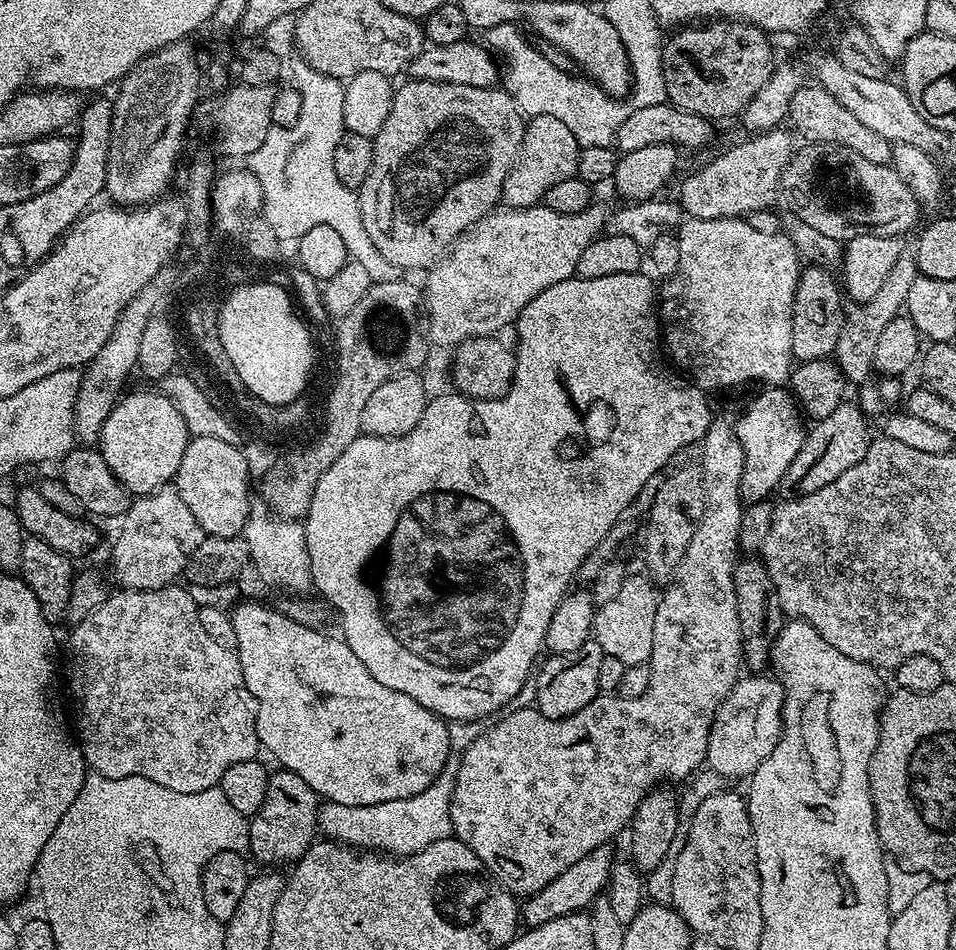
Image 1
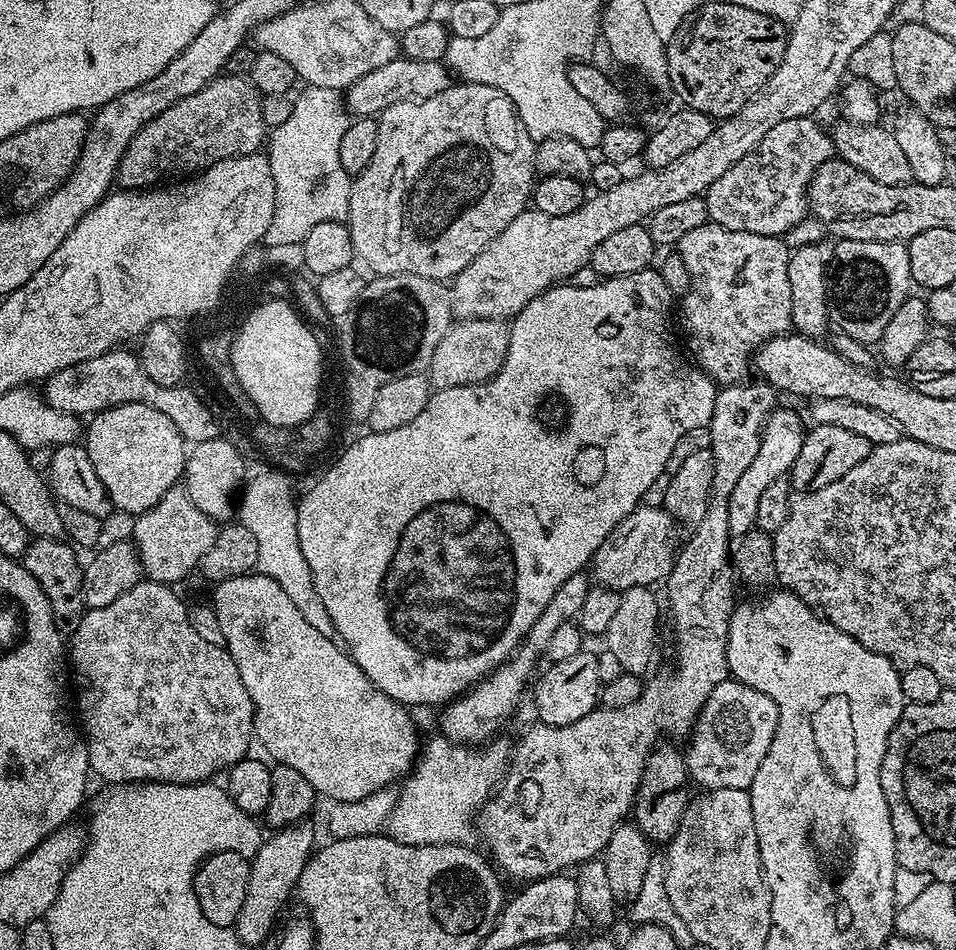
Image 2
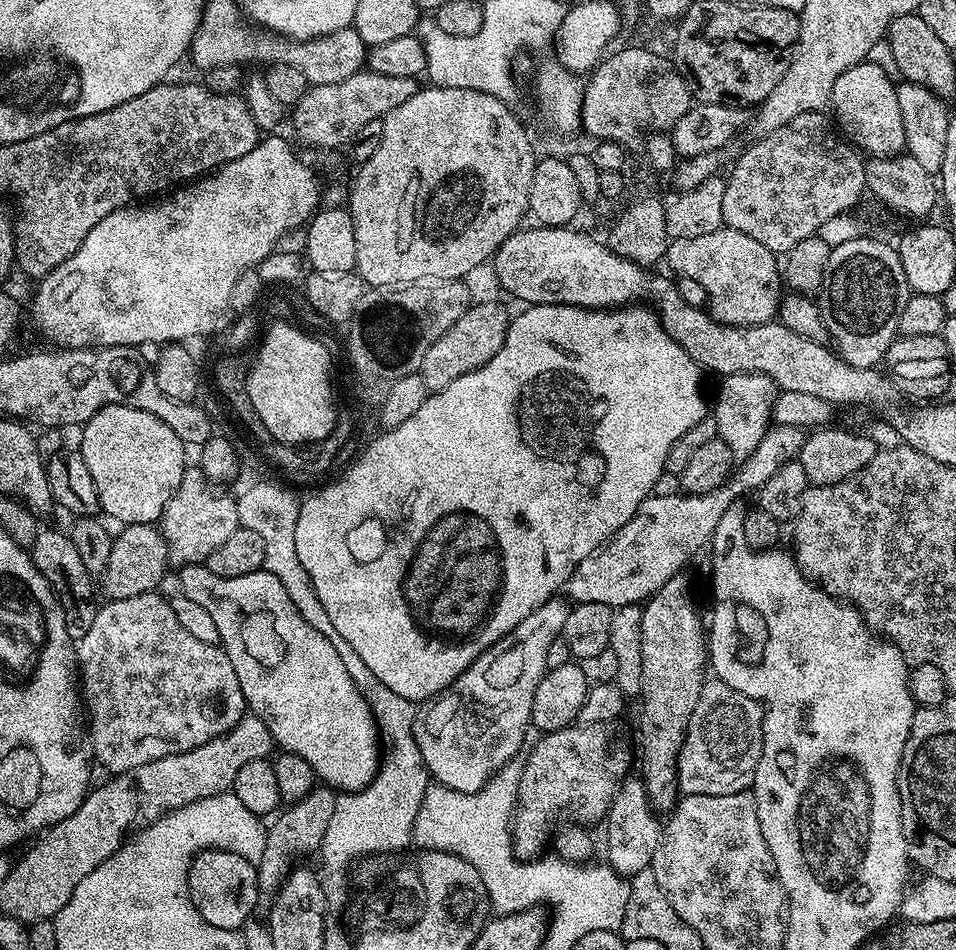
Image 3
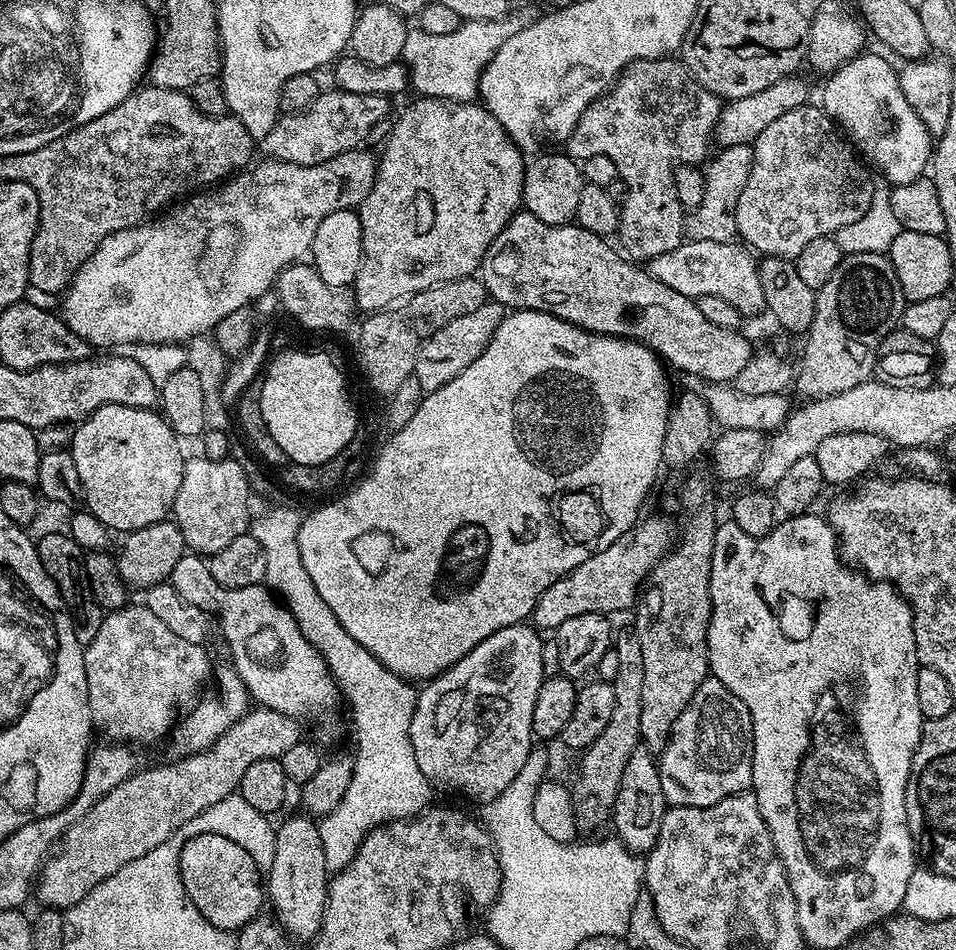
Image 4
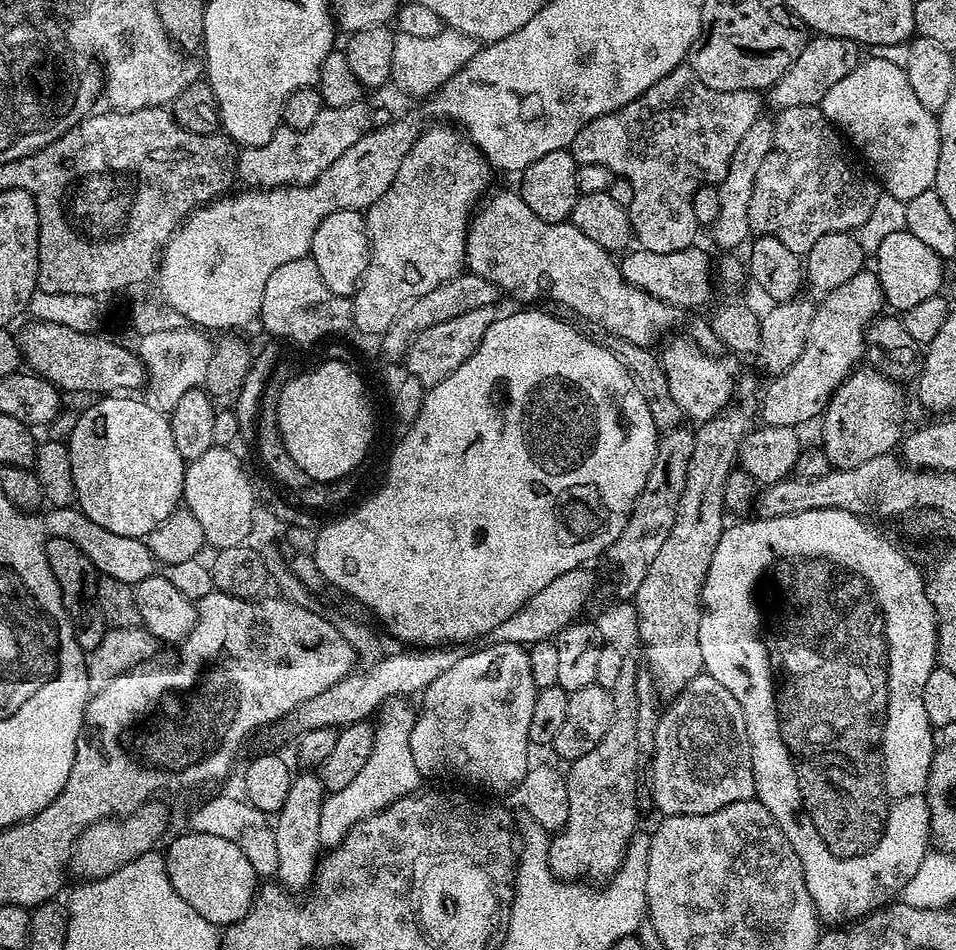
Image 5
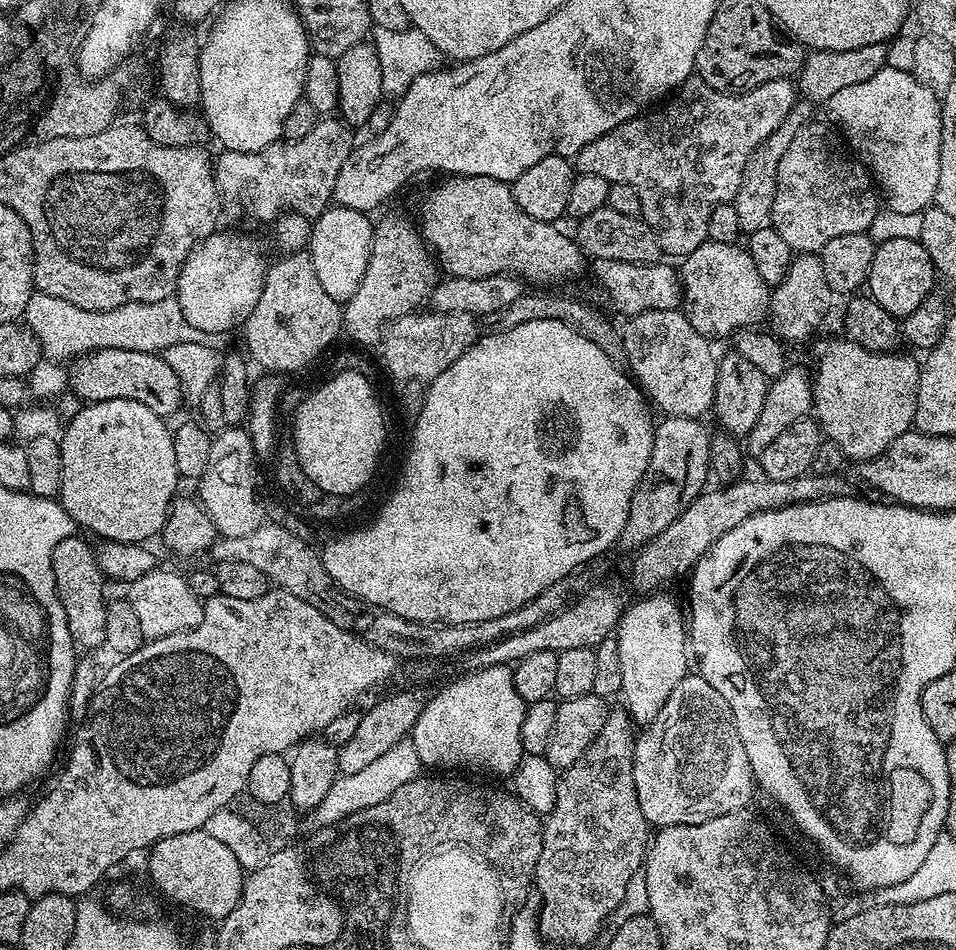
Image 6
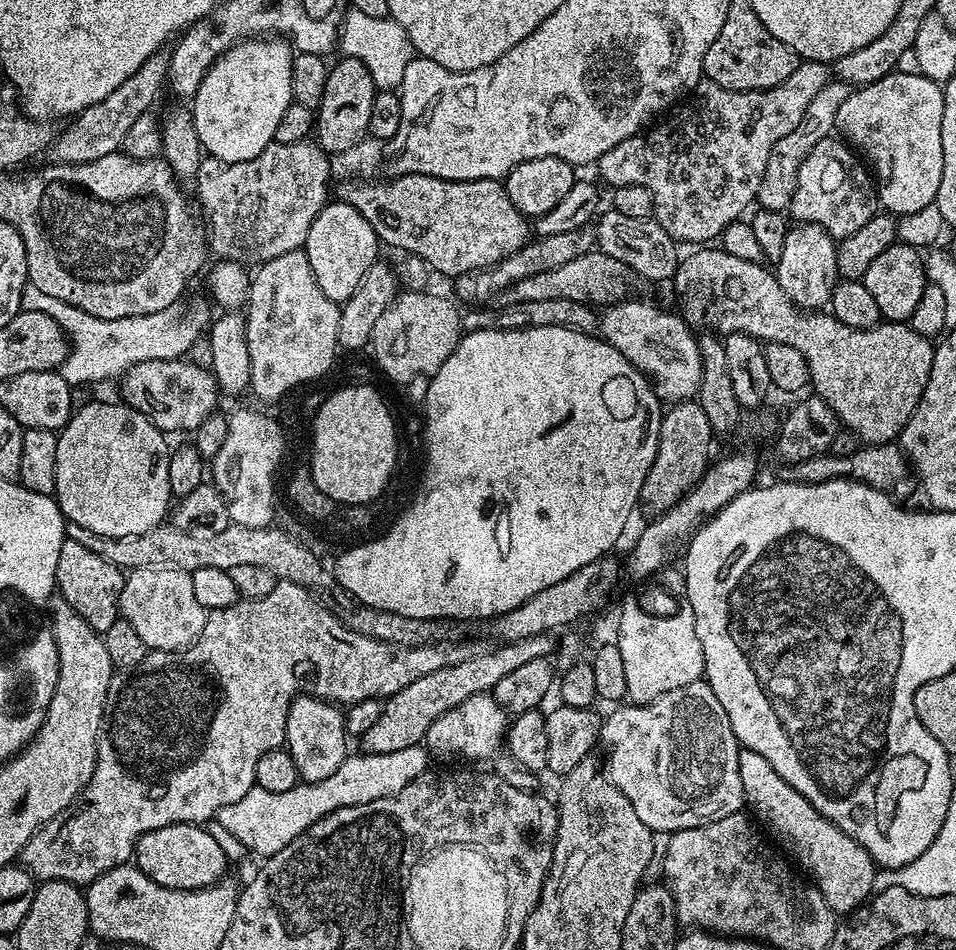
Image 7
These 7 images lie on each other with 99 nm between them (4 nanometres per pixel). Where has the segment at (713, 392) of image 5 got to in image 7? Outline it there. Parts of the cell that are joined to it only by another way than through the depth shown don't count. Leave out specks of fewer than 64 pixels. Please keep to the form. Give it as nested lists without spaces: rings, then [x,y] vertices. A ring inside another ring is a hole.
[[[625,298],[605,305],[599,313],[599,333],[652,381],[661,401],[673,404],[693,399],[700,391],[702,362],[700,343],[693,329],[675,311],[654,308],[640,300]]]

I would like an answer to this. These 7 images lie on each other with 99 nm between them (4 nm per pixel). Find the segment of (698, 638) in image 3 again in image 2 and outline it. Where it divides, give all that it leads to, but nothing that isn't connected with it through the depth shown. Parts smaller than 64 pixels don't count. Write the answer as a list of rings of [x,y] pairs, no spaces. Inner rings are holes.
[[[675,743],[657,744],[646,758],[646,766],[642,770],[642,778],[638,782],[634,805],[636,827],[642,830],[646,839],[657,845],[660,843],[660,846],[667,845],[668,841],[674,838],[674,834],[682,822],[682,814],[686,814],[686,806],[690,799],[690,792],[684,789],[684,783],[687,785],[690,780],[688,761],[685,753],[681,749],[679,752],[672,744]]]

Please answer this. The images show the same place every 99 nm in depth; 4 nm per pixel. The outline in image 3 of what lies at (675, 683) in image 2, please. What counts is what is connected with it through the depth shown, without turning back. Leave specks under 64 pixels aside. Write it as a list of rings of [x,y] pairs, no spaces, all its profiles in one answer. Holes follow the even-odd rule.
[[[747,372],[723,377],[719,381],[720,389],[714,400],[714,417],[716,420],[716,435],[730,450],[733,461],[745,460],[754,454],[758,442],[767,434],[773,423],[772,407],[778,395],[776,383],[761,372]],[[573,726],[557,732],[545,732],[533,746],[532,753],[527,753],[518,788],[518,807],[512,821],[512,849],[517,857],[536,858],[549,847],[550,833],[554,828],[552,819],[559,812],[568,811],[573,821],[584,826],[591,825],[591,820],[603,821],[607,817],[616,785],[629,775],[630,768],[628,756],[622,749],[608,749],[608,736],[604,732],[607,731],[600,726]]]

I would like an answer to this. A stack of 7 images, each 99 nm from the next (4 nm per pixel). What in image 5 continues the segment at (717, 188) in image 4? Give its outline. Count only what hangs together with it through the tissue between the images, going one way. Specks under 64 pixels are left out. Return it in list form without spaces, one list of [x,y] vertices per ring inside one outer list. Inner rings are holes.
[[[761,118],[746,130],[742,142],[738,142],[738,150],[734,150],[734,158],[730,158],[730,170],[726,178],[719,184],[718,189],[721,196],[721,209],[718,218],[710,225],[712,240],[720,248],[736,248],[744,239],[749,239],[752,227],[750,226],[750,196],[754,194],[755,179],[758,178],[758,170],[770,154],[776,129],[773,121]]]

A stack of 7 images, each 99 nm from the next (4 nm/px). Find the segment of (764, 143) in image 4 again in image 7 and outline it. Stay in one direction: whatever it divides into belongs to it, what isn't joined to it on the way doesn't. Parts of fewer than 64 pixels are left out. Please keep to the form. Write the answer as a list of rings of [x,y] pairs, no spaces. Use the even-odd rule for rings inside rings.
[[[829,138],[818,142],[818,146],[806,154],[806,162],[802,162],[798,170],[791,212],[793,221],[817,224],[832,237],[843,238],[878,215],[878,188],[861,157],[843,139]]]

